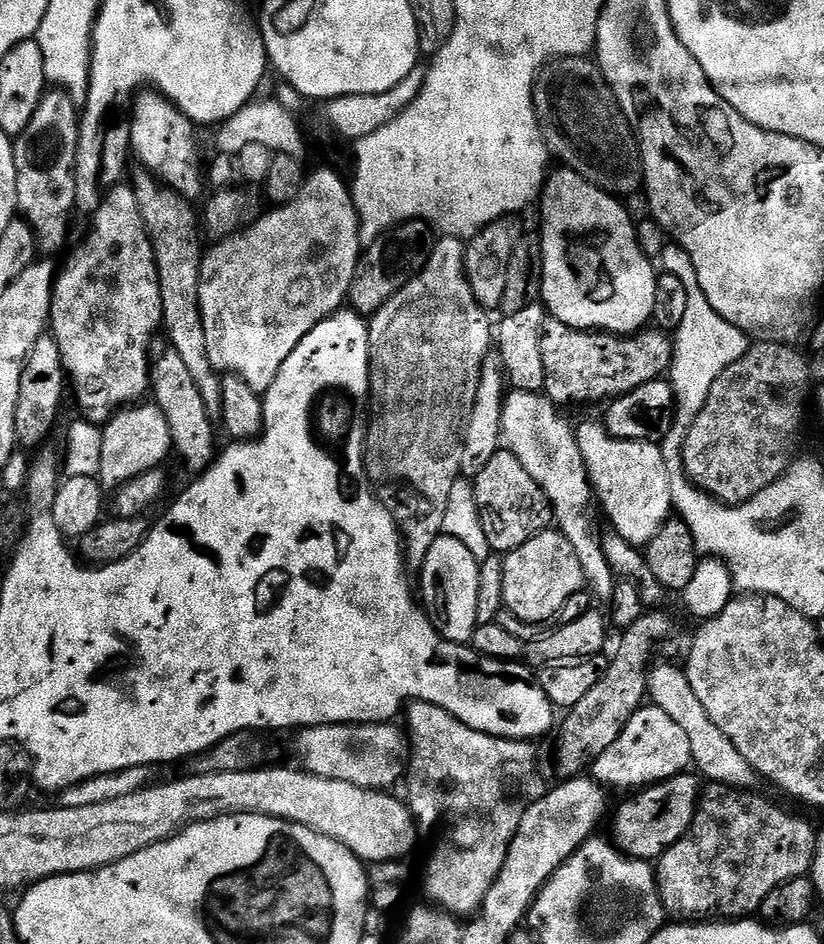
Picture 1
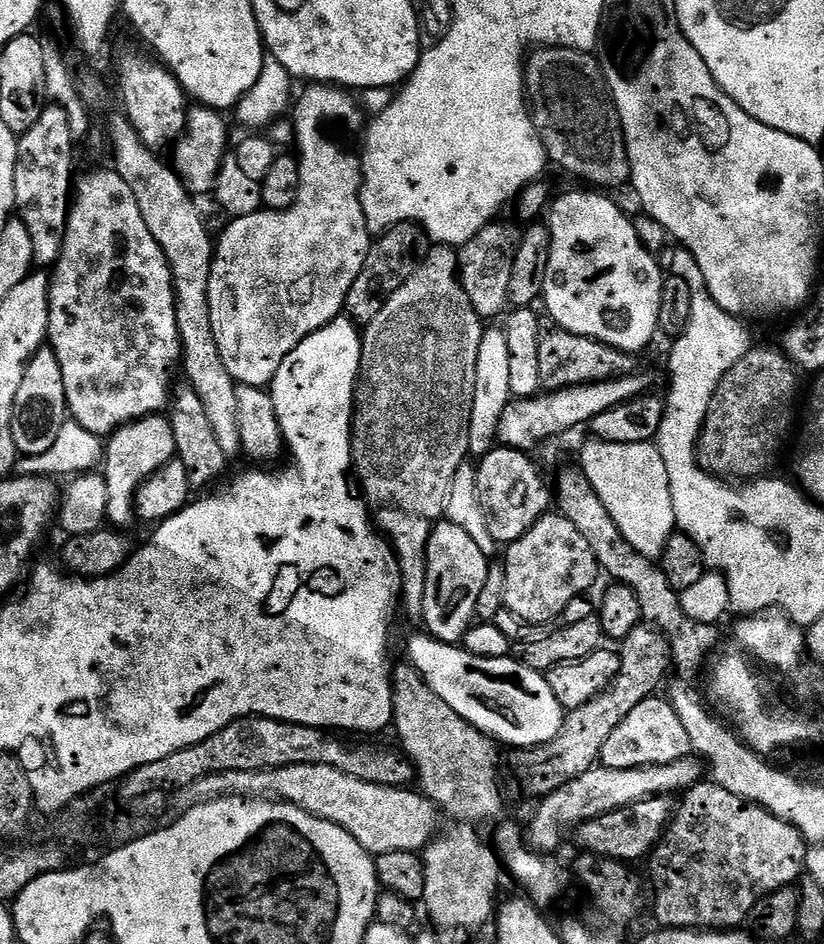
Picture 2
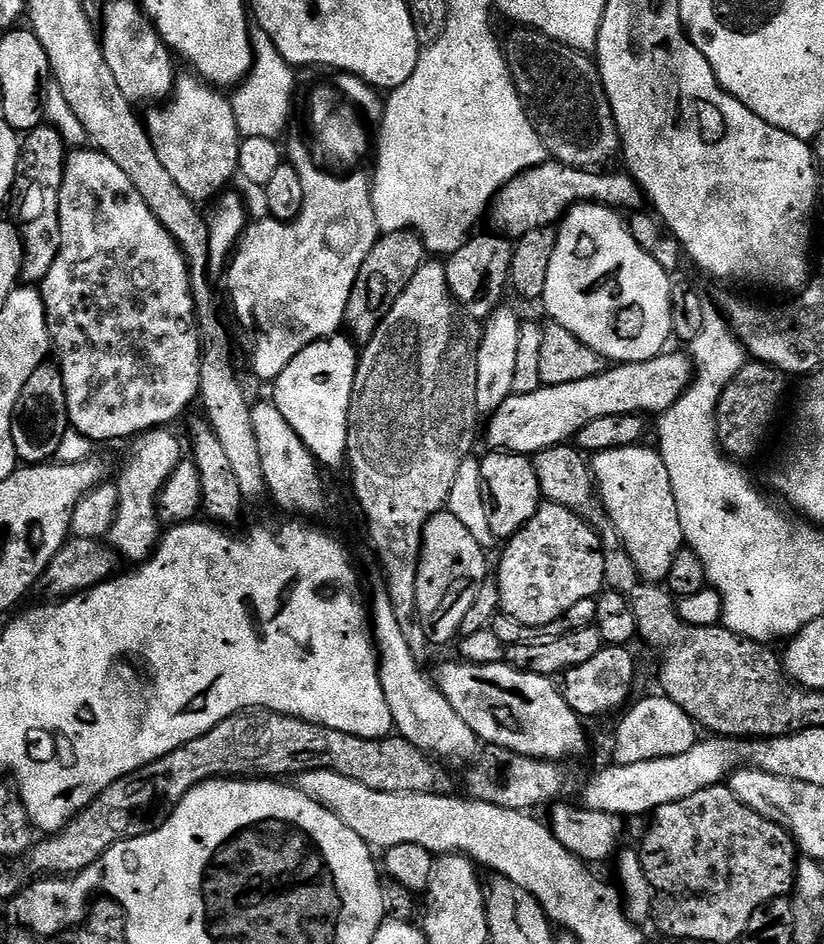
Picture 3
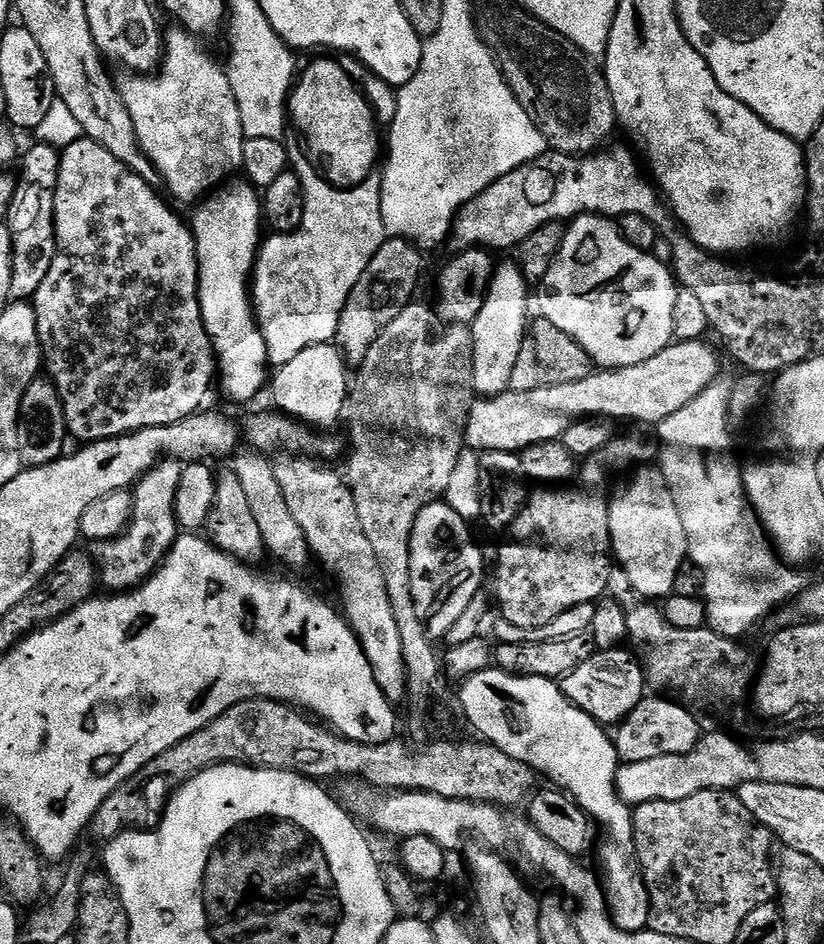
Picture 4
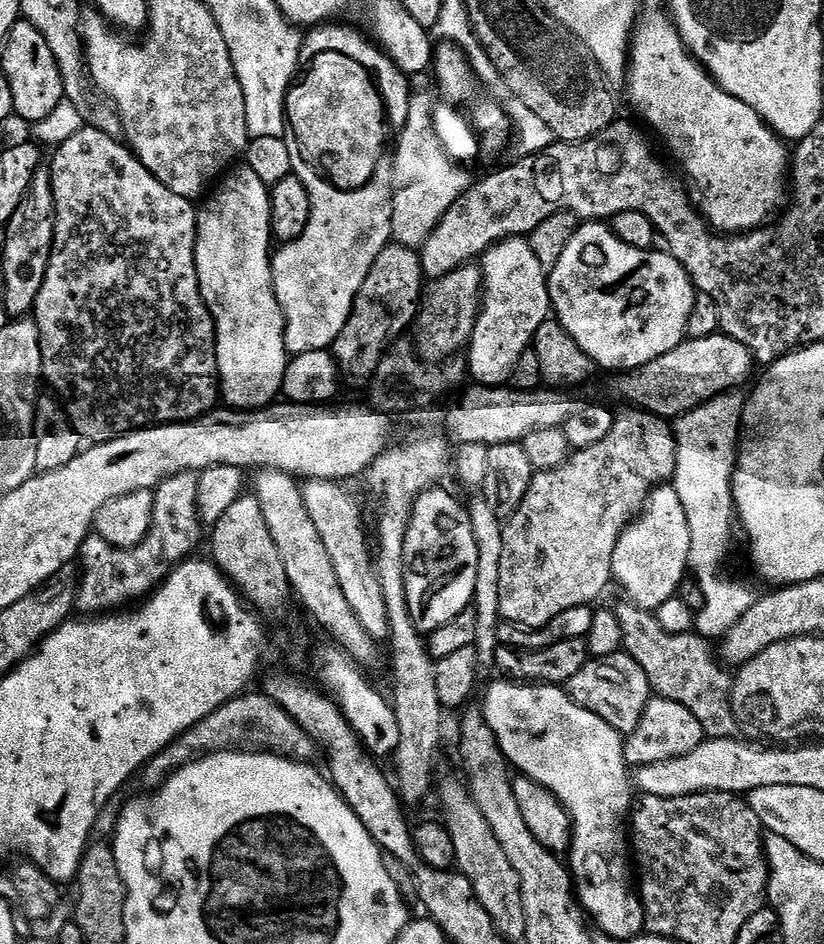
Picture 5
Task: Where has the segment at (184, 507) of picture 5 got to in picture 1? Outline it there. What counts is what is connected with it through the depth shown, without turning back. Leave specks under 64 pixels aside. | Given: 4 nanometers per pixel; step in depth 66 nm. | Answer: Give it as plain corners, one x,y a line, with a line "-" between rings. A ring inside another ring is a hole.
137,402
120,409
102,428
102,462
99,482
105,490
119,490
126,482
146,474
146,470
161,467
174,447
166,414
155,402

